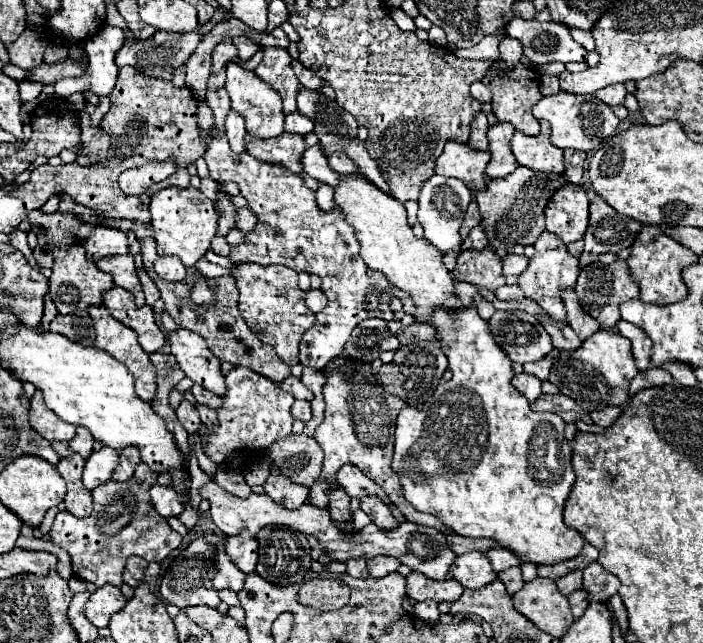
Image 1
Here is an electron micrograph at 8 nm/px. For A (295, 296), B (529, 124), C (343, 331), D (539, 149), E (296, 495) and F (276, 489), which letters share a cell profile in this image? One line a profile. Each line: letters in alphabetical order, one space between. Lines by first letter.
A
B
C
D
E F

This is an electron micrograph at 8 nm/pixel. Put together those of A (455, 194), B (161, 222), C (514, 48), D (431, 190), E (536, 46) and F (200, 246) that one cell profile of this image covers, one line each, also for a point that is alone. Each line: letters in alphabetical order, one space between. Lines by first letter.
A D
B F
C
E

